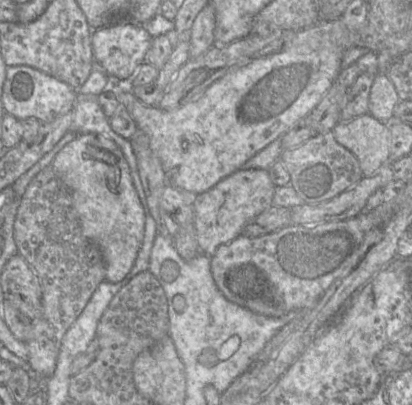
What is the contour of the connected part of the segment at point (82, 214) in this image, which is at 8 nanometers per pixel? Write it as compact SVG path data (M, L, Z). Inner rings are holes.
M81 134L54 157L51 167L69 189L83 235L95 243L105 262L105 280L122 281L133 266L143 241L145 214L119 147L100 134Z

